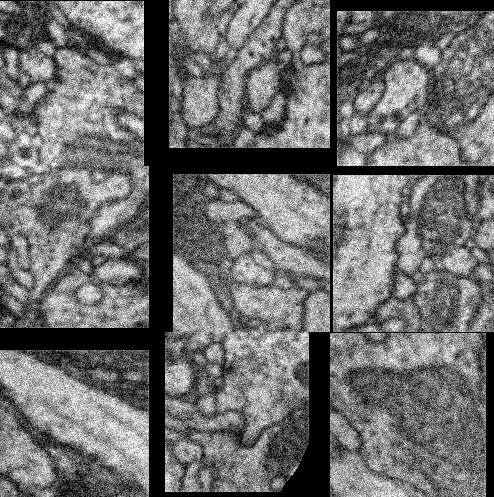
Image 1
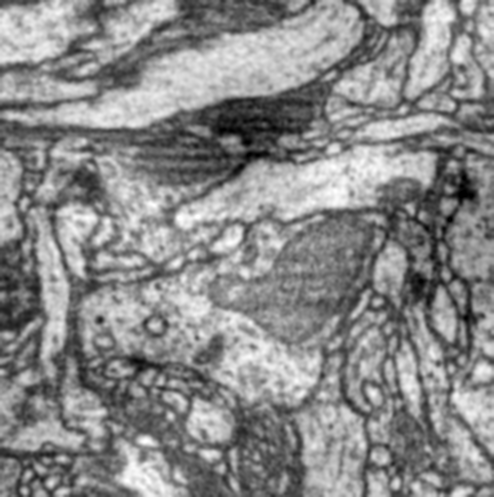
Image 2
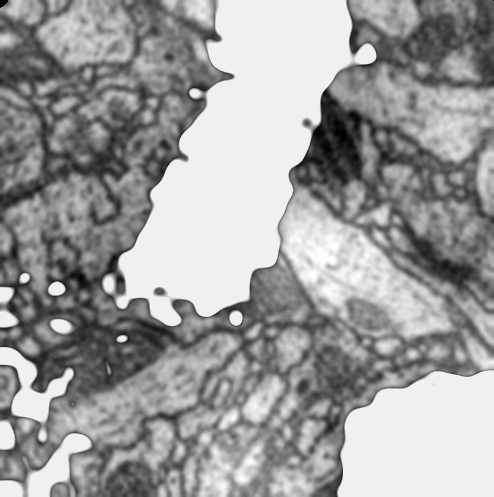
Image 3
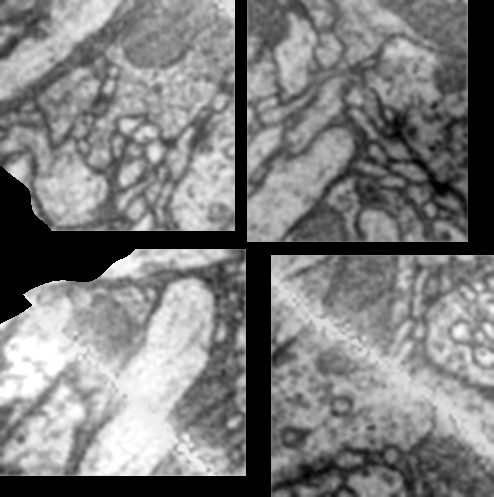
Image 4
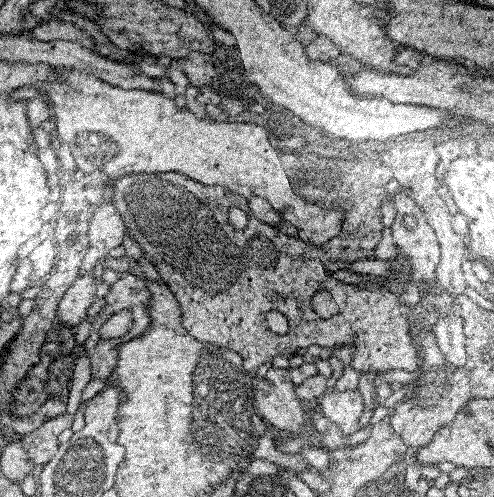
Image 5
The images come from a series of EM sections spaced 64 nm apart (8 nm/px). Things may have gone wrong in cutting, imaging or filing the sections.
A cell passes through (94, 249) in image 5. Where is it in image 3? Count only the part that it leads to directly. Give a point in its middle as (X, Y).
(290, 347)

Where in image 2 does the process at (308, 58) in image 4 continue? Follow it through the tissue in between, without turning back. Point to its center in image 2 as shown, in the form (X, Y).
(430, 64)

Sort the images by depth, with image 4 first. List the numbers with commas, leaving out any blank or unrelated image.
4, 1, 2, 5, 3

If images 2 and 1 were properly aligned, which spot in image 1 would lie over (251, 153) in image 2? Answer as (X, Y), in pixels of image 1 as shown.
(186, 185)

